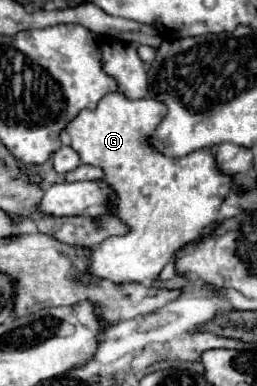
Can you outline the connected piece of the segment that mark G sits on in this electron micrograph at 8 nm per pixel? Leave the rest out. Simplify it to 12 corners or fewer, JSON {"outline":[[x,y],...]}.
{"outline":[[121,92],[65,126],[103,170],[127,234],[89,274],[153,282],[219,216],[231,178],[211,150],[147,144],[167,114]]}

